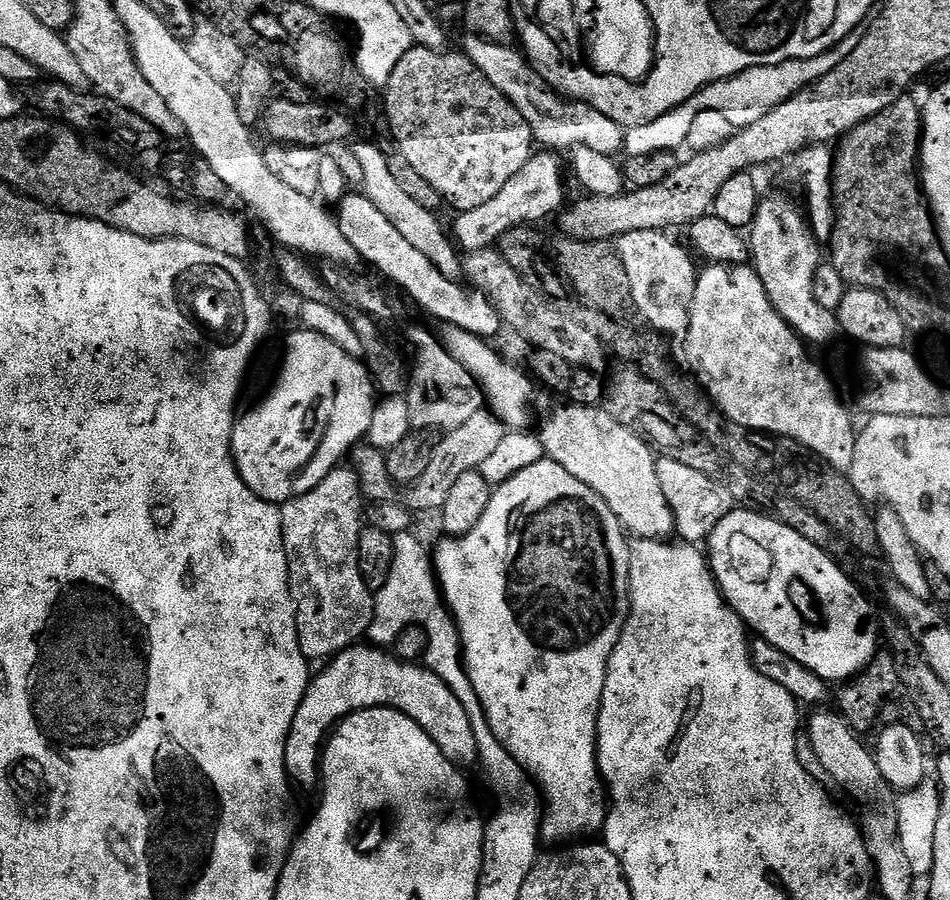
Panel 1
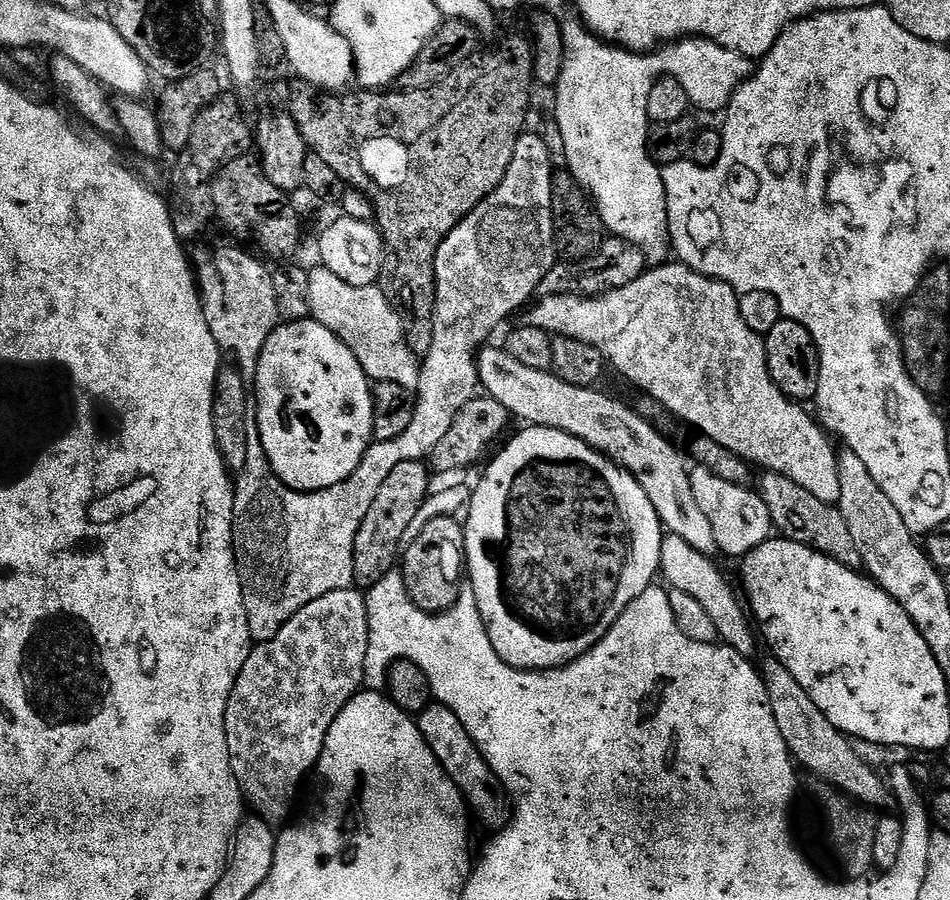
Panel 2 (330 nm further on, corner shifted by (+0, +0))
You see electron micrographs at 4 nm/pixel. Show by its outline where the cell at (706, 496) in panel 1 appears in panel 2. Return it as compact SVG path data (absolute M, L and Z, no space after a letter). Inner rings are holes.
M696 466L690 472L690 490L694 490L694 502L698 502L698 510L706 514L711 529L714 530L714 542L721 553L743 558L749 552L762 546L773 535L770 510L766 510L766 502L762 502L759 491L734 482L726 482L726 478L718 478L710 470Z

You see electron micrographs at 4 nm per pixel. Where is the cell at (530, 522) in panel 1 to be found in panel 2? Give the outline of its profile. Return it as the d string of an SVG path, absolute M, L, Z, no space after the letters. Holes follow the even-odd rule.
M528 426L523 429L496 457L492 465L484 472L480 485L475 485L472 500L468 503L464 525L464 554L466 557L466 576L474 590L474 598L478 602L478 610L482 614L482 622L486 626L486 634L498 650L498 658L510 666L521 670L543 670L561 668L571 660L577 660L582 654L589 652L614 626L614 622L642 594L642 590L653 587L655 578L660 572L660 550L664 532L654 506L650 506L650 498L646 498L646 490L638 486L638 482L622 468L617 468L608 457L596 452L585 440L574 438L562 430Z

